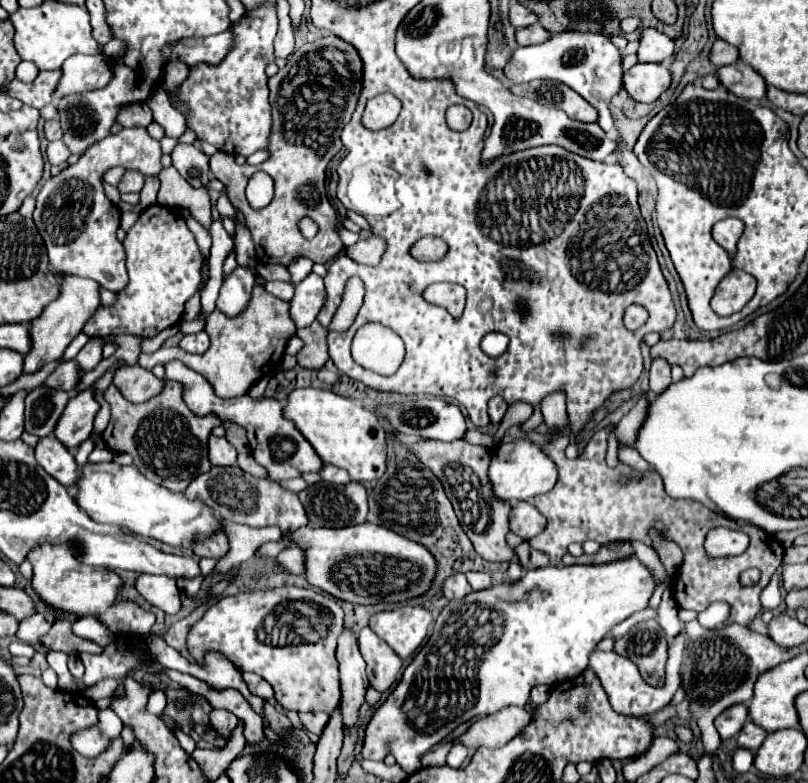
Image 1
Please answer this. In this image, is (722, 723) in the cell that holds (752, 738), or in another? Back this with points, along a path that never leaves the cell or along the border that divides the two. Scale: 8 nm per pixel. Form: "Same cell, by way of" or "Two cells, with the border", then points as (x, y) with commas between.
Two cells, with the border (736, 737), (737, 734), (742, 730), (742, 727), (744, 726), (744, 723), (747, 720)

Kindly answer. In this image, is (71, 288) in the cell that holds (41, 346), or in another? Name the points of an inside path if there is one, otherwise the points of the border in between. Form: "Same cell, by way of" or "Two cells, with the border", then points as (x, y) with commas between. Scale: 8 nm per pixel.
Same cell, by way of (54, 317)

